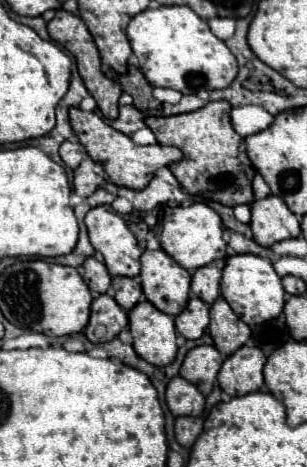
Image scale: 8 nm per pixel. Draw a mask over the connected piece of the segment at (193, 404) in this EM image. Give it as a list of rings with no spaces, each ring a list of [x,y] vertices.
[[[181,376],[171,380],[165,398],[173,416],[203,416],[205,412],[205,396]]]

